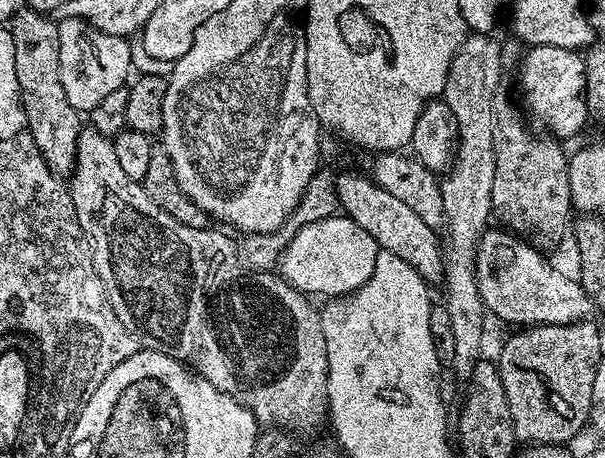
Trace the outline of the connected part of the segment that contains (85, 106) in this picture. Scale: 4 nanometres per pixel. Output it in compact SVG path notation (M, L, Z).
M65 18L59 23L58 72L62 76L66 100L70 100L75 110L91 112L94 104L101 102L110 92L125 89L128 73L133 73L133 70L132 47L128 38L98 32L98 28L82 18Z

